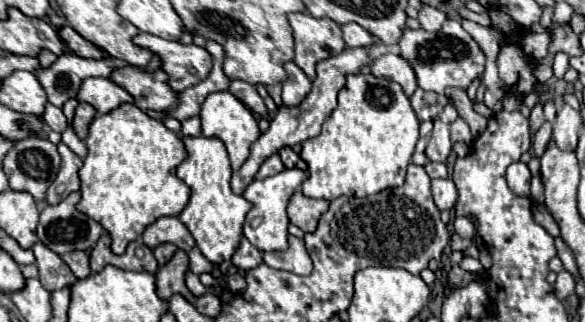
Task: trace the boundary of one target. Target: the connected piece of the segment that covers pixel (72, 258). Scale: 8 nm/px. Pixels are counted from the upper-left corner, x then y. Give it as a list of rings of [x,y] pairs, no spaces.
[[[70,251],[62,255],[62,261],[72,269],[72,273],[78,279],[84,279],[90,275],[90,263],[88,263],[88,255],[84,251]]]

